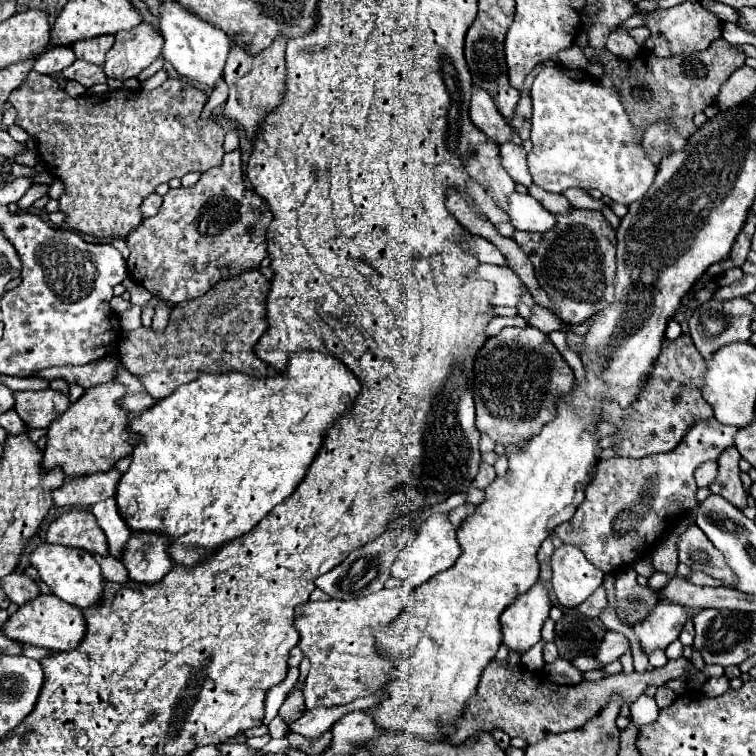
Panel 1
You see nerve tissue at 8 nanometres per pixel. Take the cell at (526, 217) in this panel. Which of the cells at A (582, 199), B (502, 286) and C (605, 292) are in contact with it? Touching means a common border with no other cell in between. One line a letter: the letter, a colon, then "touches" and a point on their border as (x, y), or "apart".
A: apart
B: apart
C: touches (538, 231)

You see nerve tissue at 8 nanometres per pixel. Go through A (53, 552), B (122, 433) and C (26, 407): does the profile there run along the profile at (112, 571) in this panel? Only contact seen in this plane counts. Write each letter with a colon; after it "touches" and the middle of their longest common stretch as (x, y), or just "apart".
A: touches (99, 567)
B: apart
C: apart

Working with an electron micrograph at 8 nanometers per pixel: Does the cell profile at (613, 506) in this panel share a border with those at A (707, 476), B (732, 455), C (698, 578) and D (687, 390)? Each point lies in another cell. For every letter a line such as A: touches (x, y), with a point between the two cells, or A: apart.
A: touches (697, 468)
B: touches (724, 451)
C: apart
D: touches (673, 448)

